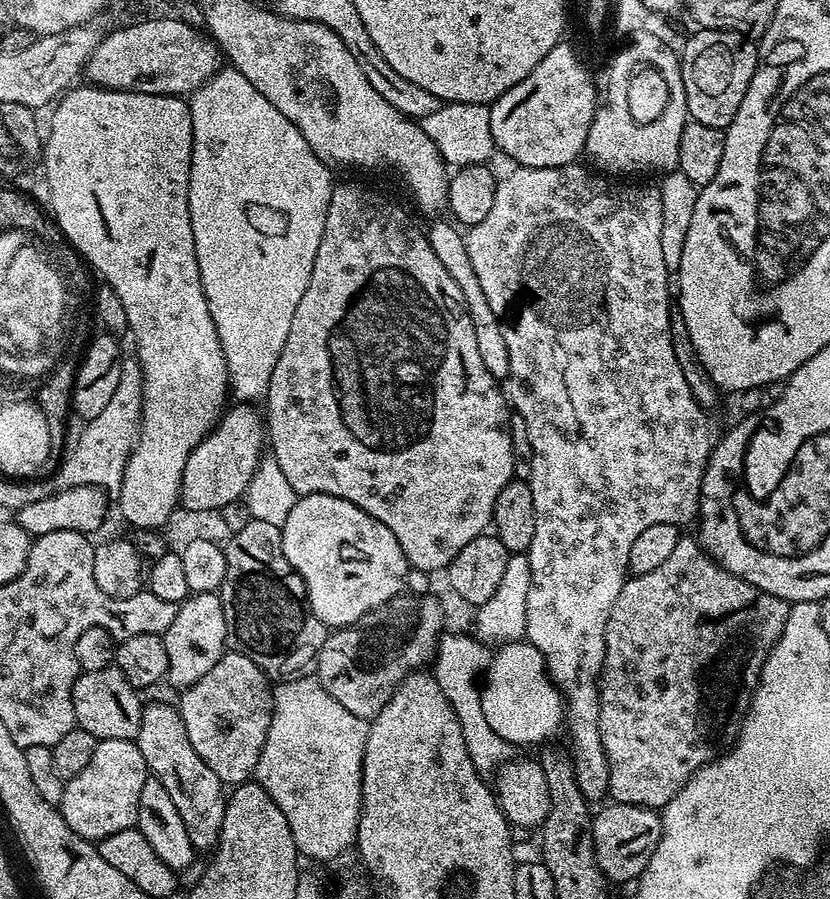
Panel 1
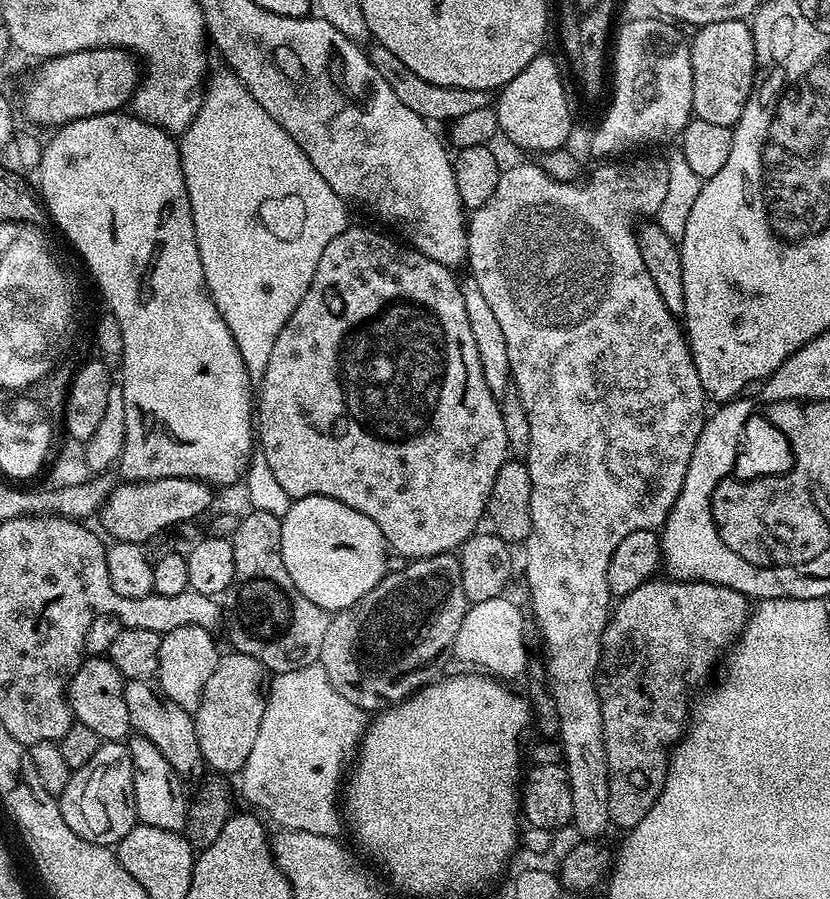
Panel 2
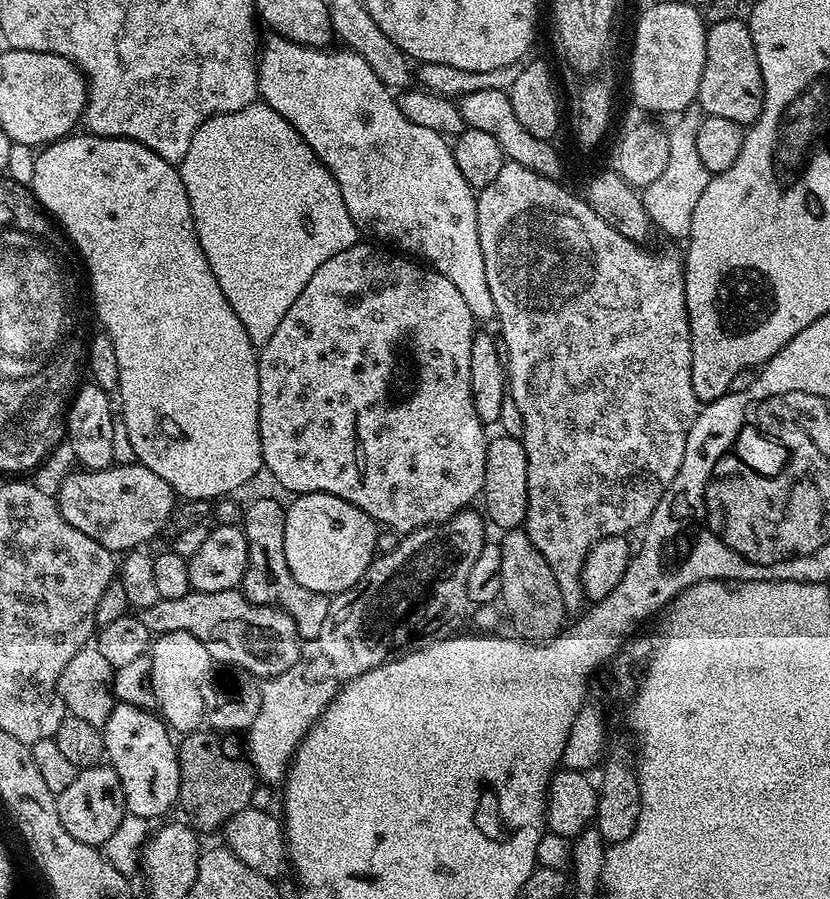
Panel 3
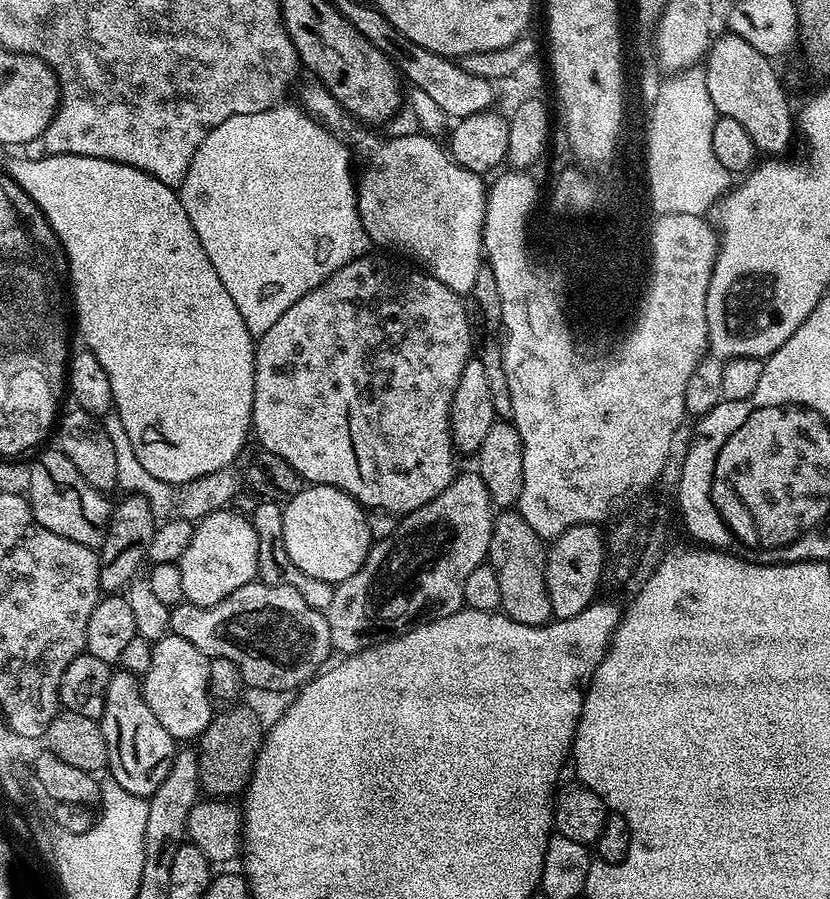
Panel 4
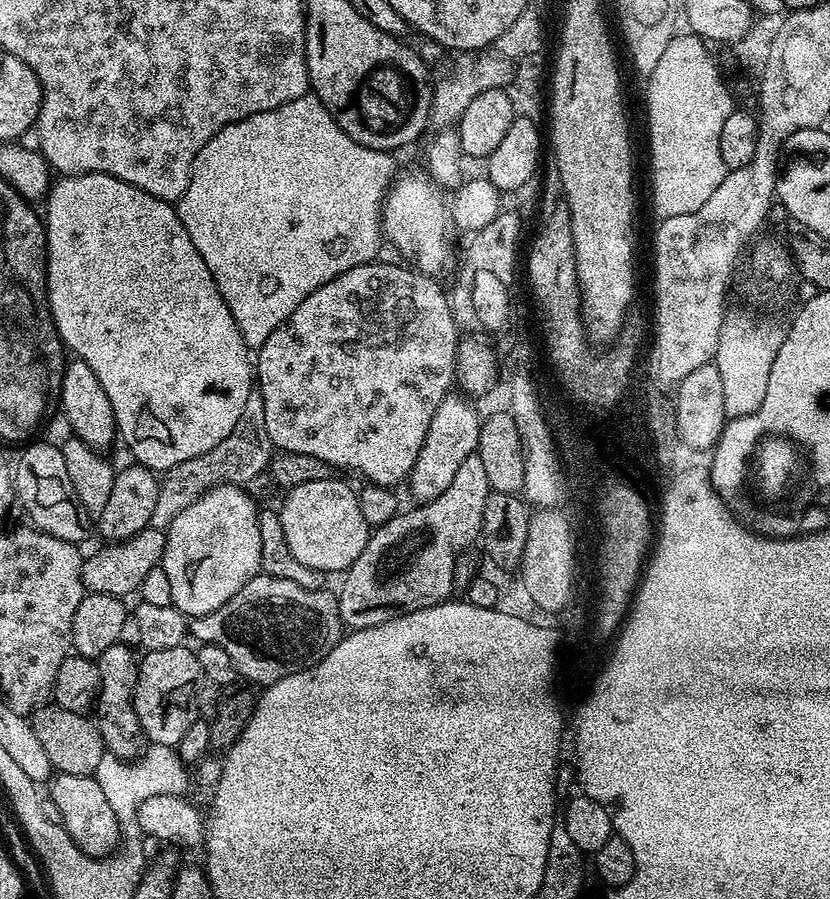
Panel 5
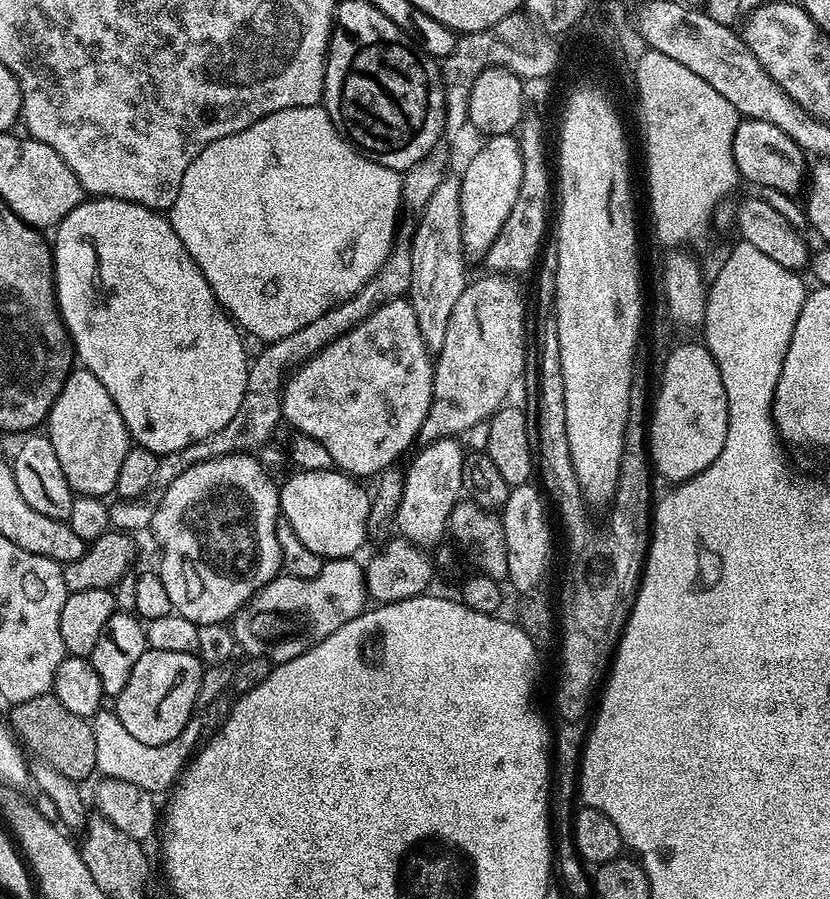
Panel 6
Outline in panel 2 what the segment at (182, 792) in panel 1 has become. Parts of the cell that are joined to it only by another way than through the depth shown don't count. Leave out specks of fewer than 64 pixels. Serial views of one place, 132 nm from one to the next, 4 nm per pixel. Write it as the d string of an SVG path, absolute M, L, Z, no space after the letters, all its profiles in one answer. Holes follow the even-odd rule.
M130 680L124 685L126 696L126 711L130 713L132 732L137 736L145 736L174 766L174 770L182 778L196 776L200 771L205 771L206 765L202 758L202 750L198 746L198 734L193 713L182 710L178 702L170 702L165 692L152 680Z

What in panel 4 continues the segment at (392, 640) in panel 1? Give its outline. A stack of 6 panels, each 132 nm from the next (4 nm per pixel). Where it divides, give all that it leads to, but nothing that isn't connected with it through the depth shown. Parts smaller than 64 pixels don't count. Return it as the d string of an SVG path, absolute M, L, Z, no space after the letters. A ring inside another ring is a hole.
M461 471L455 480L450 482L450 486L446 486L446 490L442 490L442 494L438 494L438 498L434 498L428 504L423 504L418 510L407 513L403 517L404 520L389 536L384 536L375 541L368 550L368 556L362 562L362 566L350 578L341 580L334 587L334 602L330 602L330 606L326 609L328 625L330 626L330 638L332 639L333 649L340 654L351 654L360 652L363 648L377 643L378 635L376 632L384 632L380 634L399 634L407 632L410 628L415 628L418 624L428 624L432 620L438 618L446 618L450 614L461 611L465 607L464 591L466 590L466 578L470 575L479 564L485 563L488 558L488 547L490 546L490 534L492 533L492 522L494 519L494 505L490 494L486 490L486 482L482 482L479 471L472 472Z

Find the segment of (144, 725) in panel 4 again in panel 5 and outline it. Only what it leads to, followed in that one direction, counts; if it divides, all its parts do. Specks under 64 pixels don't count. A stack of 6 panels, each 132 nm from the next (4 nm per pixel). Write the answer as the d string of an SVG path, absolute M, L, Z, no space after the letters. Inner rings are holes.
M121 642L110 646L98 657L100 665L100 699L98 713L100 733L104 739L104 747L109 753L121 758L132 758L136 751L141 751L140 743L145 743L146 737L140 731L140 723L136 721L136 709L132 706L132 696L136 692L136 683L140 666L138 656L135 656L129 645Z

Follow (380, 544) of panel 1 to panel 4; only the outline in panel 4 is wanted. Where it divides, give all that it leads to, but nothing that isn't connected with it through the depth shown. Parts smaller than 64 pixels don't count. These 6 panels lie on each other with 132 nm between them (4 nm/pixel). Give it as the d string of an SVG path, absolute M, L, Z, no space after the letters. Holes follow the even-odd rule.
M325 484L304 486L287 503L283 505L284 537L286 554L290 554L294 566L333 586L353 576L374 543L372 528L360 503L342 489Z

